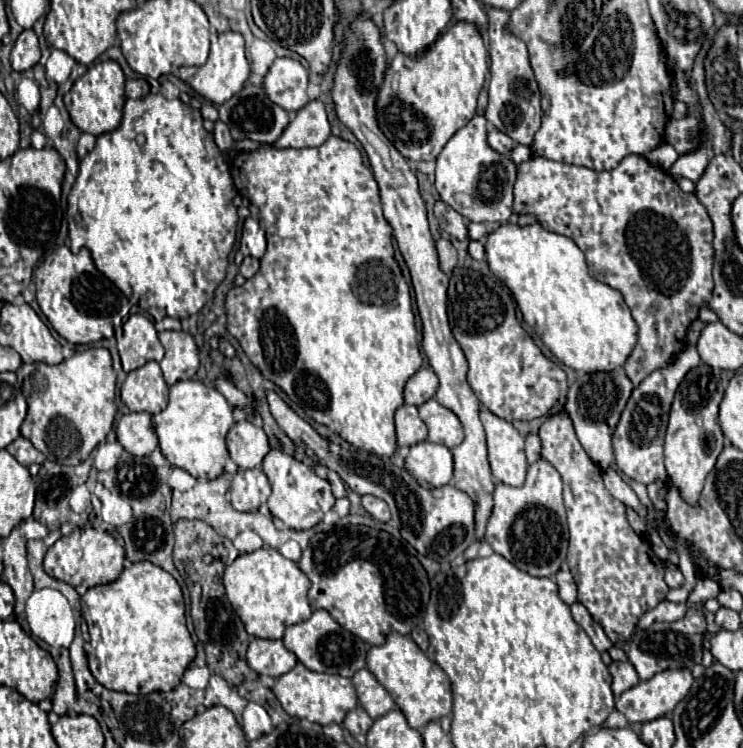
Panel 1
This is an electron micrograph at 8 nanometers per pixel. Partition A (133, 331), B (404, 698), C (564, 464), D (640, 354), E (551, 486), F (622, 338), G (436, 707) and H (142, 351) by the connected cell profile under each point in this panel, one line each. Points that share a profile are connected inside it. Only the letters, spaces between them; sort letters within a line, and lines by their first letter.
A H
B G
C
D
E
F

